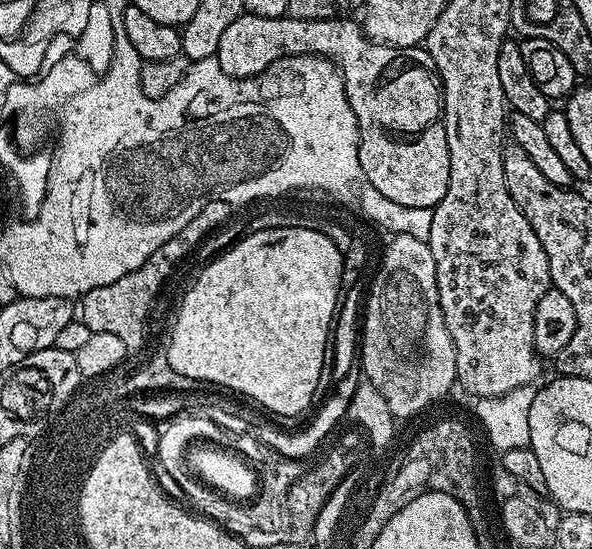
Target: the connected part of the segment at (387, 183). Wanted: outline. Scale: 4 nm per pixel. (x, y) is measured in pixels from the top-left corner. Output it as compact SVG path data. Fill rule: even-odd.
M444 126L431 129L419 145L403 145L403 149L391 149L375 129L371 129L371 141L375 141L375 157L379 157L379 165L371 169L368 178L381 195L407 207L430 210L445 199L449 187L449 143L445 139Z

